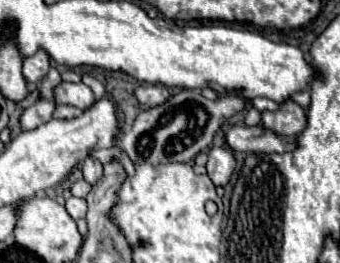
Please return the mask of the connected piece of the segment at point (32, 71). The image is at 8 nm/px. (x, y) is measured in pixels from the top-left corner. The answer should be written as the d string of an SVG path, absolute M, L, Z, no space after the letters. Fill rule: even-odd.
M37 50L33 56L27 56L23 62L23 76L27 82L35 84L49 72L49 54L45 50Z

